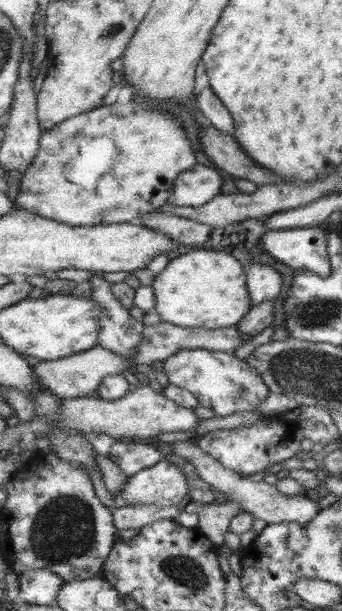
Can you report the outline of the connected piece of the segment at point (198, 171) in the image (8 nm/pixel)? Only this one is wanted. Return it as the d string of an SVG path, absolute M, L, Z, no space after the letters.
M196 164L178 176L174 194L168 202L180 206L198 206L221 194L222 176L220 171Z

